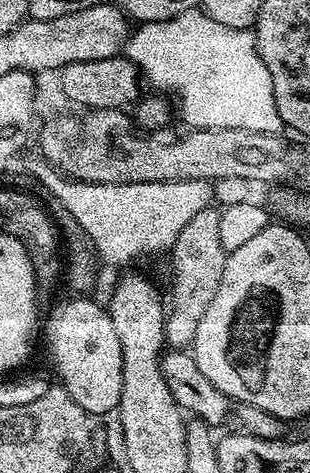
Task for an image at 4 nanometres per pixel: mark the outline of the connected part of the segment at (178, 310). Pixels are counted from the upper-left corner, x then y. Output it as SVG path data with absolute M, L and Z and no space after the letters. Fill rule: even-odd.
M215 206L202 209L190 220L178 241L170 249L172 255L172 292L166 295L166 314L164 316L164 341L171 350L183 351L191 348L194 333L198 333L198 321L202 321L214 293L218 293L218 284L222 282L222 269L226 253L222 249L222 240L218 238L219 210Z

